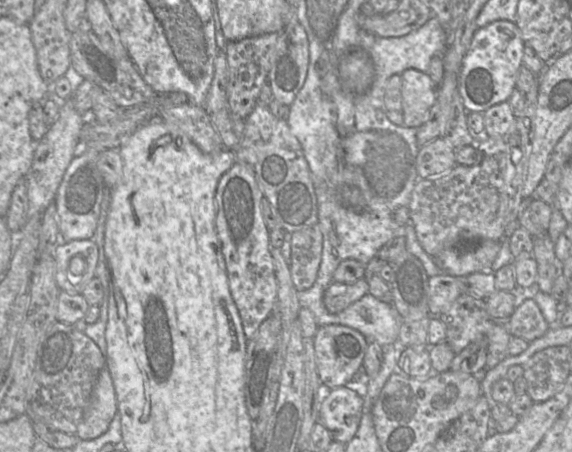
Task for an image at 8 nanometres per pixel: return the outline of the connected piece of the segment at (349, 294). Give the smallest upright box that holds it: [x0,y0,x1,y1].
[323,277,368,314]

